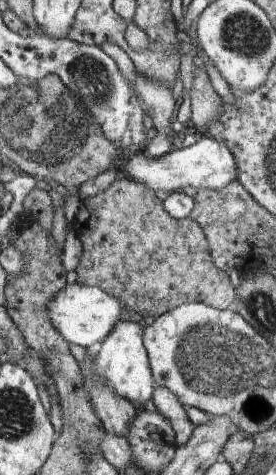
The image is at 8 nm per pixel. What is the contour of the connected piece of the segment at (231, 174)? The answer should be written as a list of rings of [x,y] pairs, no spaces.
[[[201,133],[194,144],[186,148],[176,146],[170,153],[159,158],[150,158],[144,148],[131,148],[124,153],[122,172],[135,182],[147,185],[158,191],[163,189],[171,193],[176,189],[194,187],[194,189],[220,190],[236,178],[236,164],[232,152],[222,141]]]

